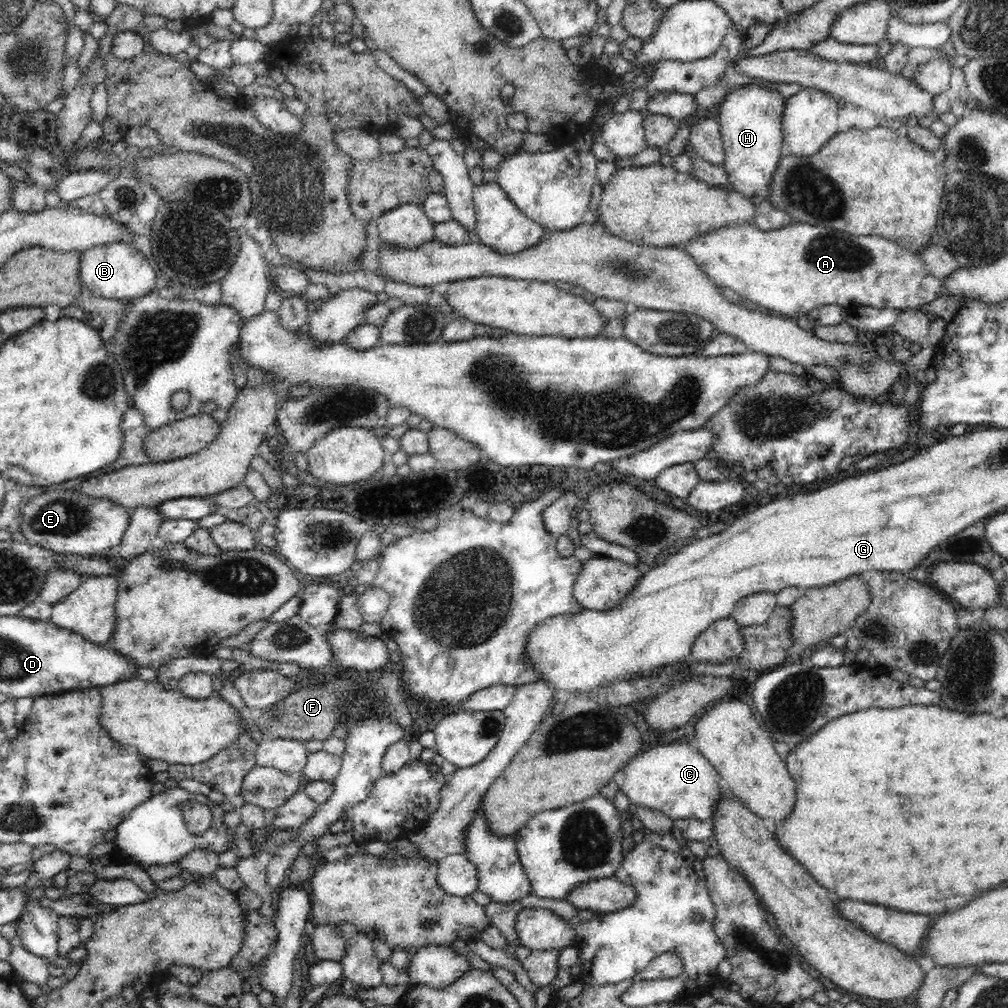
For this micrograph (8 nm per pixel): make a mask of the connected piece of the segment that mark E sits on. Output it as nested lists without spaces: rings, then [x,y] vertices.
[[[67,488],[32,498],[20,508],[20,513],[19,530],[26,543],[68,556],[90,556],[99,552],[105,554],[109,548],[121,543],[131,510],[110,500],[80,495]]]

